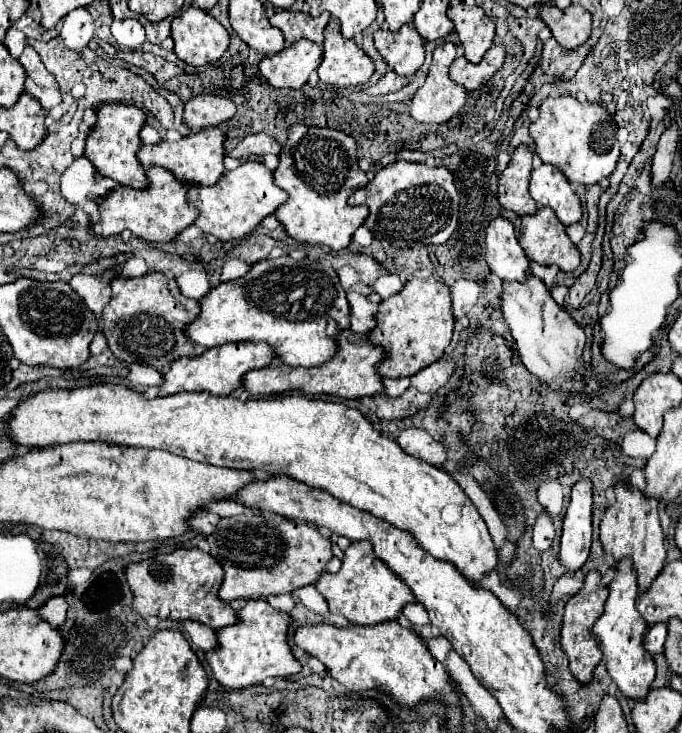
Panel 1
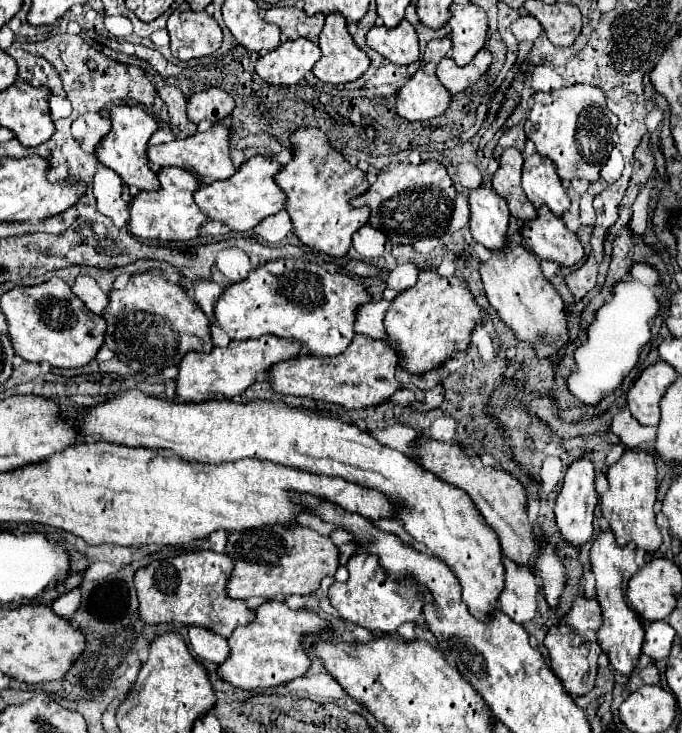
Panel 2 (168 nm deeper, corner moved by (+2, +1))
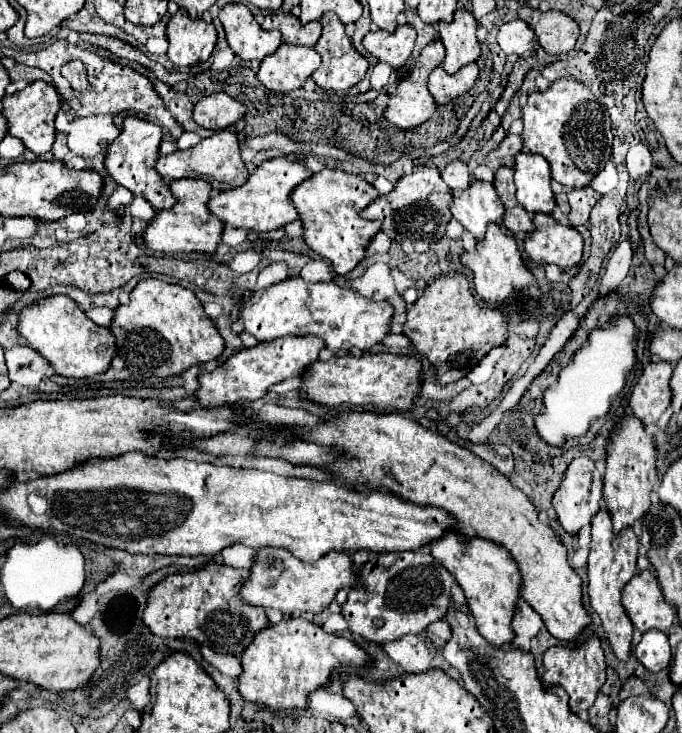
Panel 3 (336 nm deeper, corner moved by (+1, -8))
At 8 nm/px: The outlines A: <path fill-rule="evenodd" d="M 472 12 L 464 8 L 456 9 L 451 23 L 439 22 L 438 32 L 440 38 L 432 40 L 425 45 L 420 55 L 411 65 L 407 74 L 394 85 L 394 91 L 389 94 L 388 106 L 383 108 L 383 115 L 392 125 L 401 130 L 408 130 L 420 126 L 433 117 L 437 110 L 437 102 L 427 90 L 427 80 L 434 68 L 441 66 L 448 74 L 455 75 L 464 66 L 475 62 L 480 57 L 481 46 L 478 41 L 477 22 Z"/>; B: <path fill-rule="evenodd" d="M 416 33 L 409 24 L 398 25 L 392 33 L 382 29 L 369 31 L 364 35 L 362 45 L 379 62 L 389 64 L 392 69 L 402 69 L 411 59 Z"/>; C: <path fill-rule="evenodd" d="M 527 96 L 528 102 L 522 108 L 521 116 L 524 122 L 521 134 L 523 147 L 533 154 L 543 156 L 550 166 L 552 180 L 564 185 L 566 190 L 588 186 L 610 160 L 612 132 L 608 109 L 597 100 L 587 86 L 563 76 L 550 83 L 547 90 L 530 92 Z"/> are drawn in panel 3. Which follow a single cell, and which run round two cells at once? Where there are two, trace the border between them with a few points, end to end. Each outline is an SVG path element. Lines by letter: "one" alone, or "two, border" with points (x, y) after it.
A: two, border (439, 38), (444, 49), (441, 65)
B: one
C: one

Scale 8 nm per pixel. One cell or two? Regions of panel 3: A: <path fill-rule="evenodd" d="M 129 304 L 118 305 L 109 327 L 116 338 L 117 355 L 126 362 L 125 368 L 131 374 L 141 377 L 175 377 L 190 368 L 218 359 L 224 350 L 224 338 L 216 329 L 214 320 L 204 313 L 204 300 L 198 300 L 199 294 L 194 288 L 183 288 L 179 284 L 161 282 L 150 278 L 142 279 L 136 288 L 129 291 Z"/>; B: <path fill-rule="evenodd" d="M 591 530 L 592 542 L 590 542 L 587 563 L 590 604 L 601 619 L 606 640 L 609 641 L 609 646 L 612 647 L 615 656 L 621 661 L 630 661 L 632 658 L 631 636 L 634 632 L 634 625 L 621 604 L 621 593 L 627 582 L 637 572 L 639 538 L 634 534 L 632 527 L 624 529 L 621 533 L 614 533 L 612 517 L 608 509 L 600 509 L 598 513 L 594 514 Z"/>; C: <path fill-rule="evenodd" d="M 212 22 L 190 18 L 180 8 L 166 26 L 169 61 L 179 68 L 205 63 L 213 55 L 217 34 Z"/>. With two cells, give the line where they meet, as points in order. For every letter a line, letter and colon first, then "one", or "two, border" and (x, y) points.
A: one
B: one
C: one

